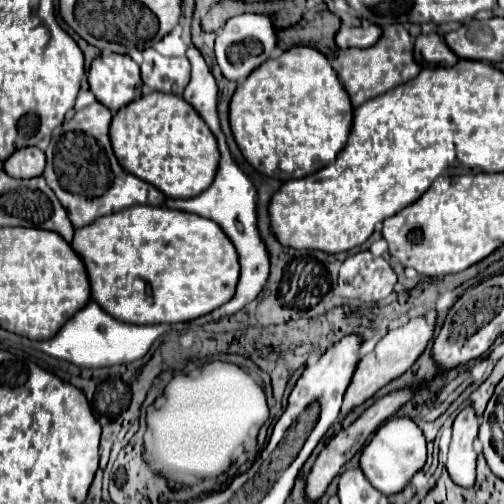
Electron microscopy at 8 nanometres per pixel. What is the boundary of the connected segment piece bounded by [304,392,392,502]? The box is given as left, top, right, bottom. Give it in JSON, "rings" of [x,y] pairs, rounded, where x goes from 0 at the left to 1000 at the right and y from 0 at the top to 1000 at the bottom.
{"rings":[[[778,778],[766,782],[762,790],[746,794],[730,813],[718,817],[718,825],[714,825],[706,837],[698,837],[687,853],[679,853],[671,865],[663,865],[663,869],[647,881],[647,889],[631,901],[631,909],[627,909],[627,917],[623,917],[619,933],[615,933],[615,940],[607,944],[603,984],[607,984],[611,996],[631,996],[631,992],[647,980],[655,956],[663,952],[667,940],[675,940],[679,925],[683,925],[690,913],[698,913],[706,897],[718,893],[718,885],[722,885],[726,873],[738,865],[738,857],[746,857],[746,849],[750,849],[762,833],[770,833],[770,829],[778,829]]]}

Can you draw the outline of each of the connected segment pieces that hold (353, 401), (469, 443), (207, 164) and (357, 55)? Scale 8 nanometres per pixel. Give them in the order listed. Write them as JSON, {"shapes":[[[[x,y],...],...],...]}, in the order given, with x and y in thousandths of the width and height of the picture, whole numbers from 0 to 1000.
{"shapes":[[[[821,627],[813,631],[806,643],[774,655],[750,683],[746,690],[726,702],[706,738],[702,738],[702,750],[683,782],[683,802],[679,802],[679,825],[687,825],[690,817],[698,817],[706,806],[714,806],[718,798],[726,798],[730,790],[738,790],[754,770],[762,770],[770,758],[778,758],[782,750],[798,746],[825,714],[829,706],[845,694],[845,687],[853,683],[853,675],[861,671],[861,655],[865,655],[865,643],[861,639],[849,639],[845,627]]],[[[925,806],[901,833],[901,861],[889,893],[885,929],[897,952],[921,968],[933,968],[944,952],[944,897],[940,873],[948,865],[948,825],[937,806]]],[[[302,183],[234,218],[218,242],[218,282],[238,329],[302,365],[333,393],[385,393],[405,381],[433,333],[433,290],[397,226],[349,187]]],[[[798,48],[758,56],[754,79],[734,95],[722,95],[722,99],[718,95],[690,95],[690,99],[683,99],[659,123],[659,135],[667,139],[675,163],[683,167],[702,214],[710,214],[714,206],[722,206],[734,194],[746,194],[746,190],[802,167],[802,163],[817,159],[833,143],[833,131],[821,123],[821,111],[817,111],[813,67]]]]}

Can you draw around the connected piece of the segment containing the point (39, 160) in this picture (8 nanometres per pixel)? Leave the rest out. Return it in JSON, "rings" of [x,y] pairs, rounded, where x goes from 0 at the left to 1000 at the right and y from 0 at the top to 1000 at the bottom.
{"rings":[[[44,294],[32,298],[12,321],[8,321],[8,337],[20,349],[32,353],[67,353],[79,349],[87,337],[87,302],[79,294]]]}

